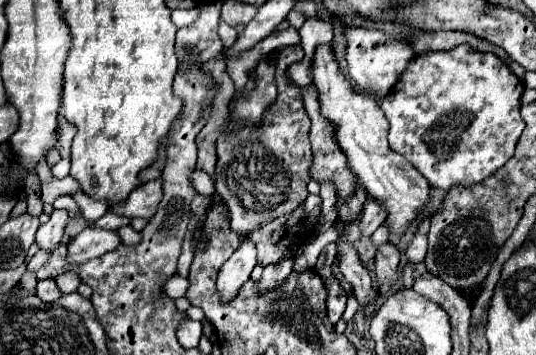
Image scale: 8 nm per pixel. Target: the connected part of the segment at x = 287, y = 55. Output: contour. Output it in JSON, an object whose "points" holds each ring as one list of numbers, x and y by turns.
{"points":[[300,45,296,47,280,47,278,67,276,67,276,83,278,83,278,99,274,107,262,119,262,127,246,127,242,135,234,135,234,139,218,139,218,163,216,163,216,191,224,199,230,213,230,227,236,235,242,237,240,247,232,253,232,257,222,265,218,273,218,291,222,301,230,301,244,281,248,281,254,265,256,265,256,245,248,241,248,235,276,217,290,215,296,207,306,199,306,183,308,167,312,163,312,151,308,141,310,119,306,115,302,95,294,85,288,85,284,79,284,71,290,63,296,63,304,57]]}

